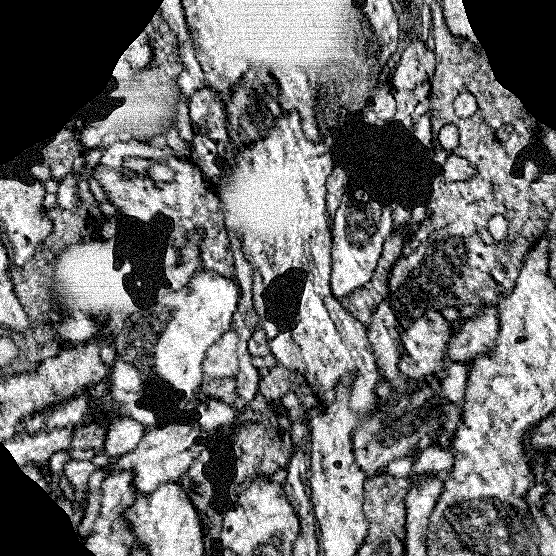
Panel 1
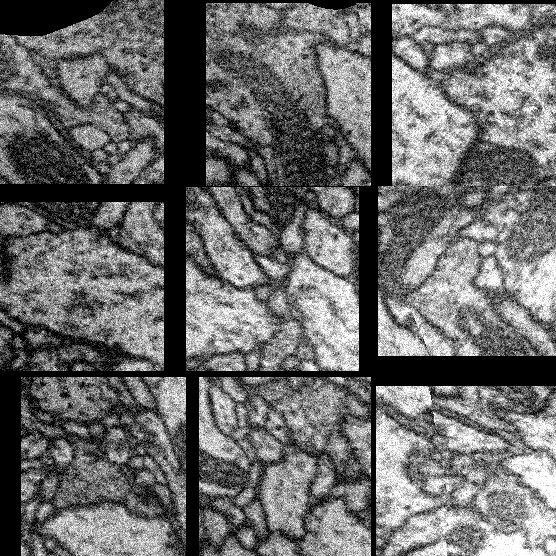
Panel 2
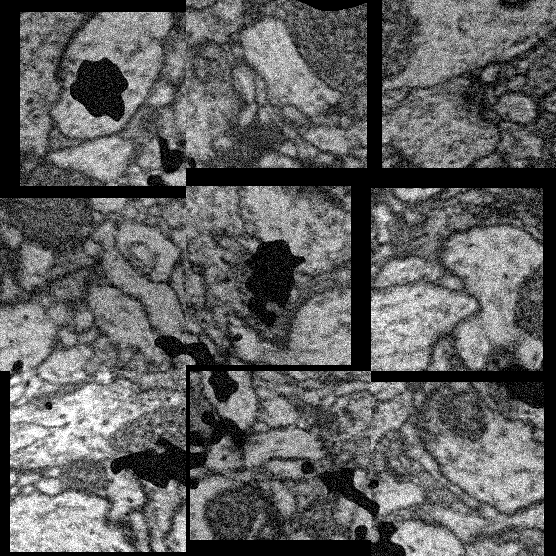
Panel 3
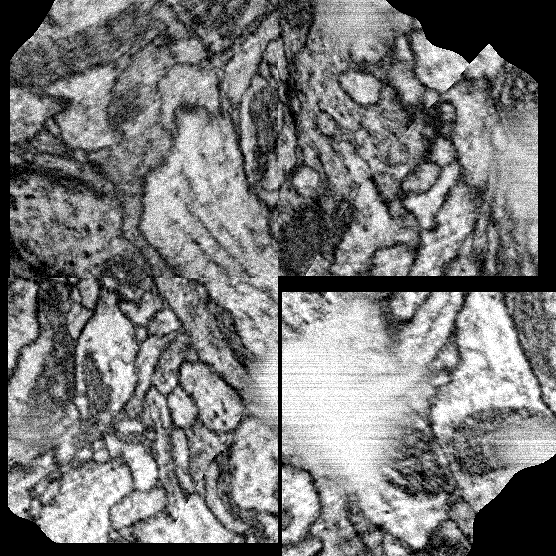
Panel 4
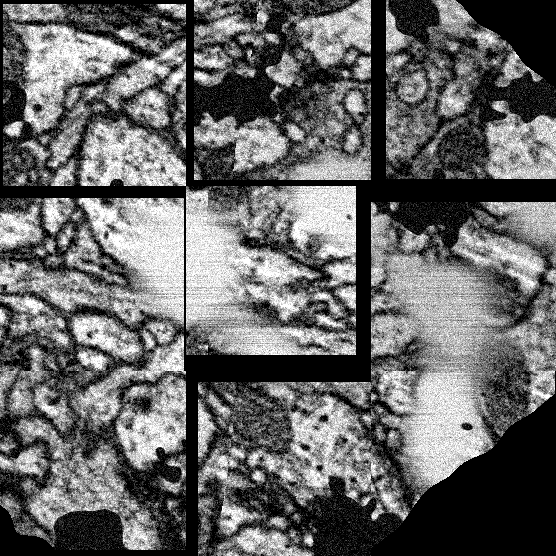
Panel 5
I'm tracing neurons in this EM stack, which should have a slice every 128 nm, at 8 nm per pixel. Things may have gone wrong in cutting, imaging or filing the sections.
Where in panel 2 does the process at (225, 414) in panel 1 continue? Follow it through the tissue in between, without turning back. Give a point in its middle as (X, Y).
(269, 450)

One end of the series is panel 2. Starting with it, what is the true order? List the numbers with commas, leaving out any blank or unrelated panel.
2, 1, 4, 5, 3

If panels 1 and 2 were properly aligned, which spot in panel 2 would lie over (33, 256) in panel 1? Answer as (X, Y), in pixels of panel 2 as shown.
(98, 499)

